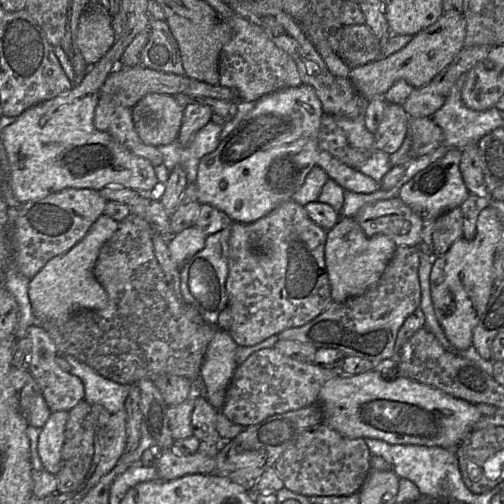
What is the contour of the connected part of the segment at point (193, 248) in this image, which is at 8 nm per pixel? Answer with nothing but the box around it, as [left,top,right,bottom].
[168,225,207,267]

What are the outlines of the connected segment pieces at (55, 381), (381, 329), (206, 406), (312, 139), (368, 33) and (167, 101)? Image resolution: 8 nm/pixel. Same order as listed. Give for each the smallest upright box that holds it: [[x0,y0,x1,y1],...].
[[26,325,84,411],[278,246,421,365],[191,396,223,446],[196,84,380,223],[337,24,385,69],[132,94,183,147]]

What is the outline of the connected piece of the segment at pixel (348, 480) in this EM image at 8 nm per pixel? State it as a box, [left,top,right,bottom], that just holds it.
[274,424,372,496]

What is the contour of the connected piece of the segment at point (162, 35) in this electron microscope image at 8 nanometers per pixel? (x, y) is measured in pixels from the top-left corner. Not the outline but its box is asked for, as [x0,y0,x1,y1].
[140,17,184,75]

